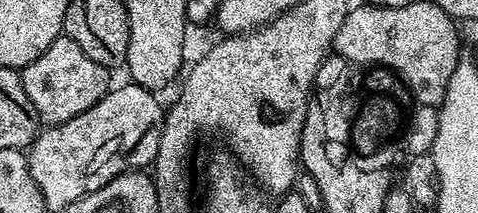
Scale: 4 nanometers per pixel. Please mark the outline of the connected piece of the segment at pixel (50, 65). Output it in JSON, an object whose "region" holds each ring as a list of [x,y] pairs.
{"region":[[[62,37],[51,41],[35,61],[31,61],[21,71],[23,89],[27,89],[27,97],[31,97],[31,105],[35,105],[35,113],[42,124],[52,125],[71,121],[71,117],[79,117],[79,113],[87,113],[91,105],[95,105],[111,89],[109,83],[110,68],[99,65],[99,61],[91,61],[75,41]]]}

